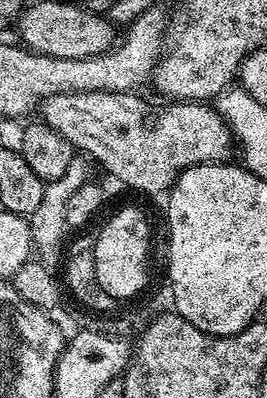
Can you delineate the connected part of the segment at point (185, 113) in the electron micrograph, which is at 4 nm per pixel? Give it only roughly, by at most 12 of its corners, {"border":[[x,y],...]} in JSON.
{"border":[[56,94],[43,121],[141,194],[228,163],[212,105]]}

